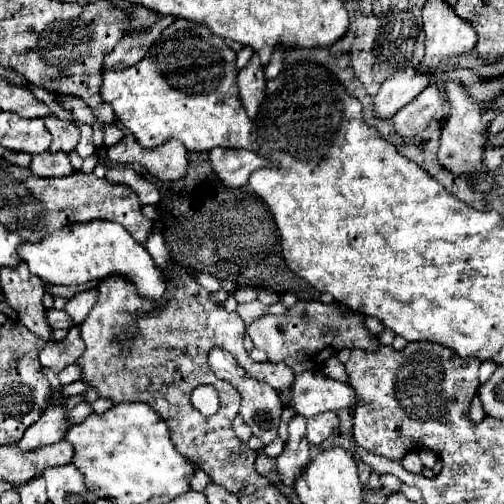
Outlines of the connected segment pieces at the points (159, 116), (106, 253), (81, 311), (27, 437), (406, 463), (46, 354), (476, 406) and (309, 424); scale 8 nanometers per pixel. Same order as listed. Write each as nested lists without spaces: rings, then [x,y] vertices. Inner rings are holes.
[[[176,20],[168,26],[150,48],[150,56],[136,64],[136,70],[104,72],[100,96],[114,108],[116,118],[134,134],[138,144],[146,150],[158,148],[168,140],[180,140],[188,152],[210,152],[212,148],[246,148],[258,152],[262,140],[256,134],[254,120],[248,118],[236,84],[238,68],[236,54],[218,36],[212,36],[208,28],[188,24],[188,20]]]
[[[94,220],[92,224],[72,224],[72,228],[62,228],[60,232],[54,232],[52,236],[44,238],[38,244],[22,244],[20,248],[20,256],[22,260],[28,264],[30,272],[40,276],[46,284],[64,284],[64,286],[74,286],[74,284],[88,284],[92,280],[106,280],[108,276],[122,276],[128,278],[138,294],[142,298],[150,298],[150,300],[160,300],[166,292],[166,280],[164,274],[160,272],[160,268],[154,264],[152,256],[148,254],[148,250],[142,244],[136,244],[136,240],[130,236],[130,232],[126,232],[122,228],[122,224],[112,224],[108,220]]]
[[[92,288],[92,290],[84,290],[84,292],[80,292],[80,294],[74,294],[74,296],[68,300],[68,304],[66,304],[66,314],[70,316],[72,326],[80,326],[80,324],[86,320],[86,316],[88,316],[90,310],[92,310],[92,306],[96,304],[96,296],[98,296],[98,292]]]
[[[60,398],[58,402],[50,400],[48,408],[44,410],[44,416],[40,416],[40,420],[36,424],[32,424],[32,428],[28,428],[28,432],[24,432],[18,448],[22,452],[32,452],[42,446],[60,442],[68,430],[66,412],[68,410],[64,408],[64,398]]]
[[[408,452],[408,454],[402,458],[402,466],[404,466],[408,472],[420,474],[420,472],[422,472],[422,460],[418,458],[418,452]]]
[[[70,328],[68,336],[62,342],[48,342],[40,352],[40,364],[50,368],[54,374],[60,374],[66,366],[74,364],[84,352],[84,342],[78,328]]]
[[[477,394],[472,399],[469,410],[469,417],[474,424],[480,423],[485,417],[484,411],[482,410],[482,404]]]
[[[324,412],[324,414],[316,414],[316,416],[310,416],[306,420],[306,440],[310,444],[322,444],[330,434],[332,430],[338,426],[338,416],[336,412]]]

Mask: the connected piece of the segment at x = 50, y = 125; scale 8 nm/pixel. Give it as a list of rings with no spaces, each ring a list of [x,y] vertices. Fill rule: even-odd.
[[[46,120],[46,128],[52,134],[52,146],[50,152],[66,152],[70,154],[80,138],[80,130],[66,120]]]

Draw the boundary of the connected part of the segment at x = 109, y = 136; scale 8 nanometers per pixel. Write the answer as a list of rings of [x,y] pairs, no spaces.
[[[116,124],[106,126],[106,132],[104,132],[104,146],[106,146],[106,148],[110,148],[110,146],[118,144],[118,142],[122,140],[122,136],[126,136],[124,128],[118,128]]]

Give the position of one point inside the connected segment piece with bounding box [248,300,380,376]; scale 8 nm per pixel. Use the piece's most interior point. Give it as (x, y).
(310, 332)

